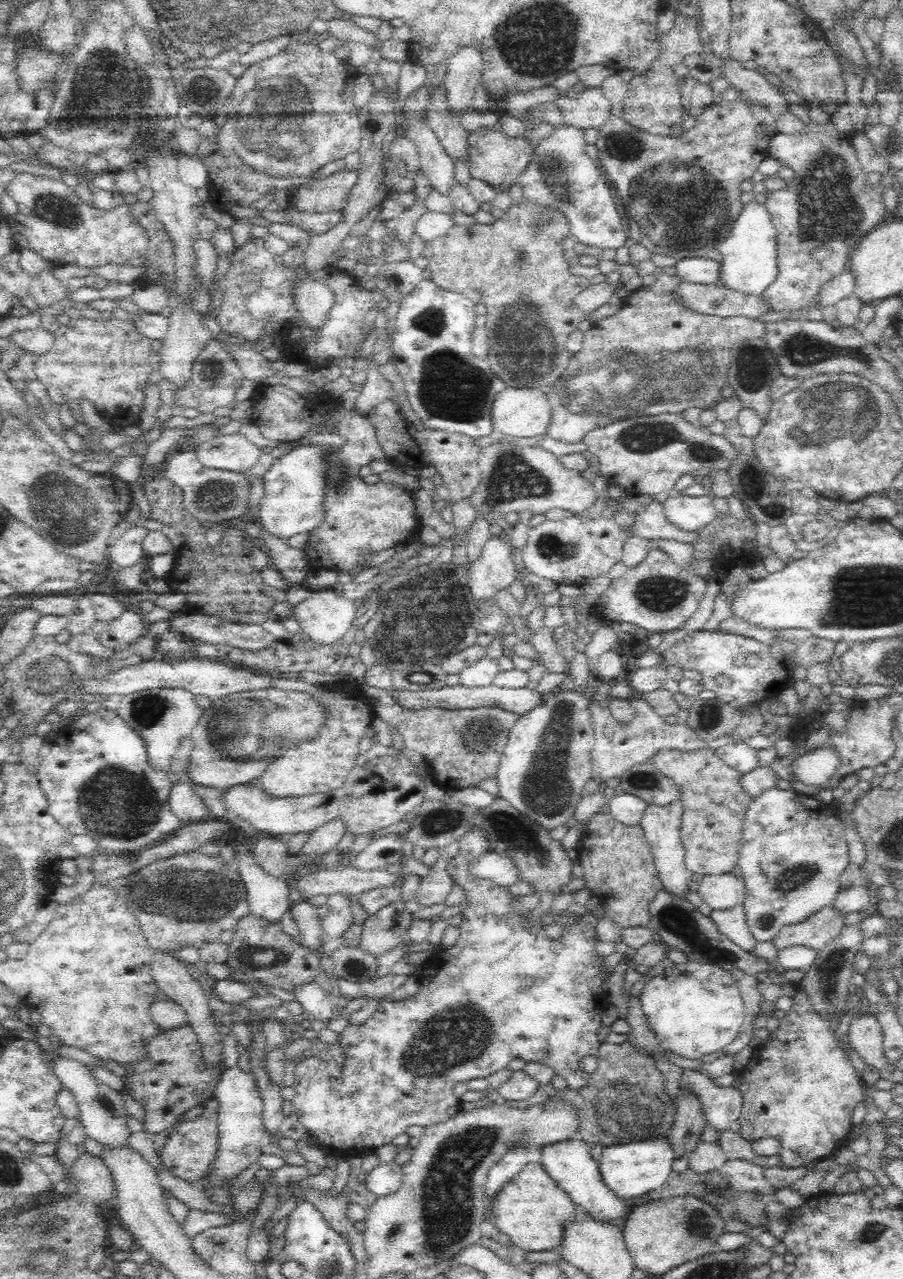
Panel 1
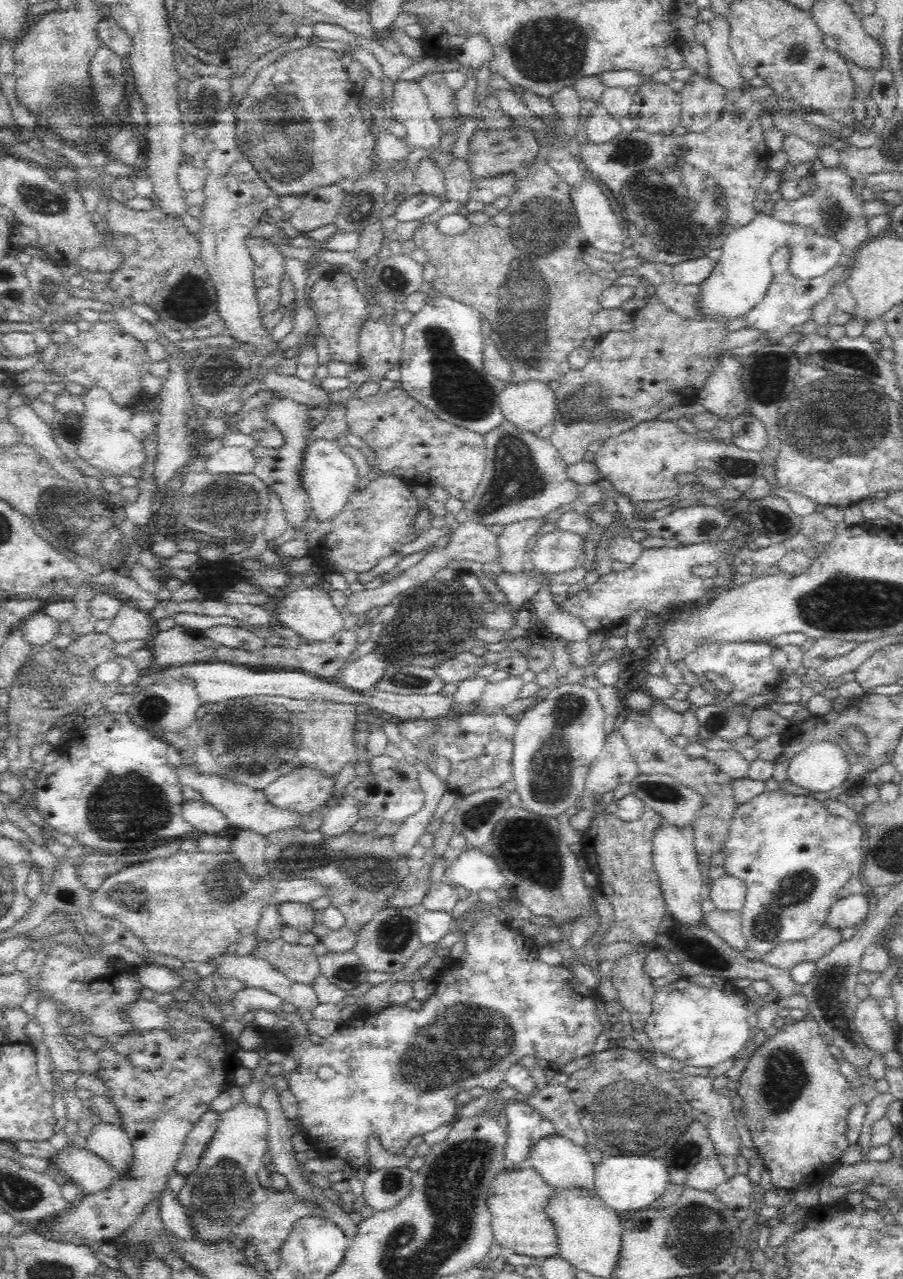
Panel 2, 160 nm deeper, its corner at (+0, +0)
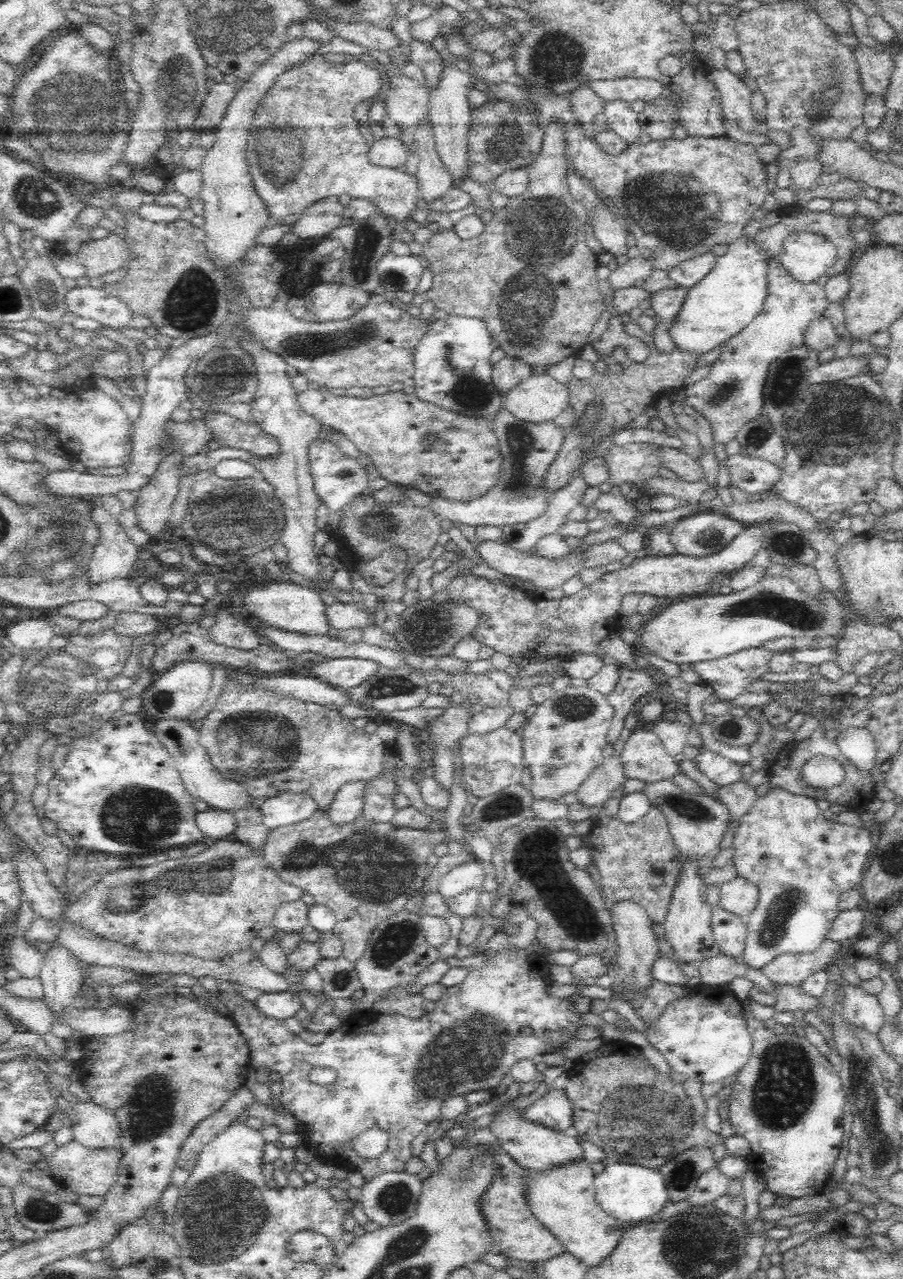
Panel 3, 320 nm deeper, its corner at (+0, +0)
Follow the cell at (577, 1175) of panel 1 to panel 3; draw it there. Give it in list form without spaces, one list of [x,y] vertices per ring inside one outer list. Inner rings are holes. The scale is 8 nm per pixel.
[[[510,1099],[504,1100],[505,1109],[499,1110],[493,1124],[490,1126],[500,1147],[514,1159],[525,1171],[544,1173],[548,1169],[560,1169],[562,1166],[573,1165],[583,1158],[580,1144],[562,1131],[546,1129],[522,1119],[522,1112],[510,1108]]]

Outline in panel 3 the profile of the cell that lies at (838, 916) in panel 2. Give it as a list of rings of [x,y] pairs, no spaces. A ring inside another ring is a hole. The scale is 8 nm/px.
[[[864,906],[839,910],[827,932],[827,937],[847,946],[863,930],[864,918],[866,919]]]

